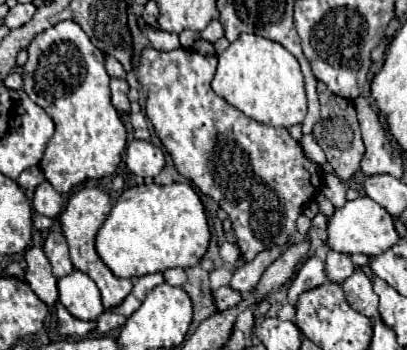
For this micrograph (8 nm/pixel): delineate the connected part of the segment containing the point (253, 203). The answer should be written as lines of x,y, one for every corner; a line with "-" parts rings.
145,47
139,57
137,79
147,93
145,113
153,123
157,137
173,157
175,169
227,211
243,259
251,261
265,247
281,245
295,233
295,221
301,215
303,205
307,205
323,187
325,169
303,153
303,147
291,137
287,127
263,125
223,101
223,97
211,89
215,69
215,55
201,55
191,49
175,49
165,53

